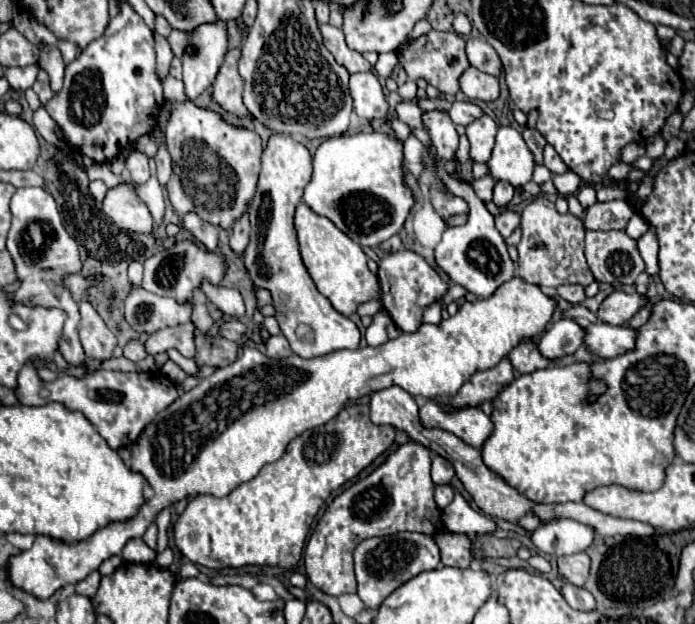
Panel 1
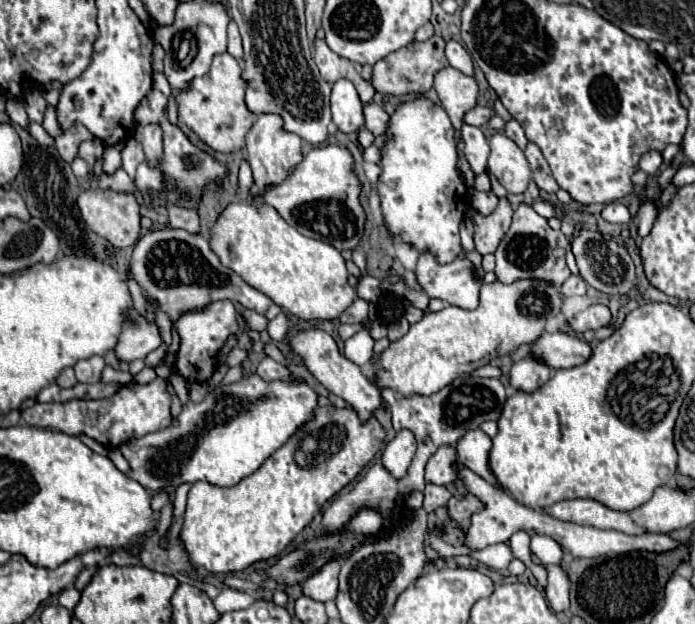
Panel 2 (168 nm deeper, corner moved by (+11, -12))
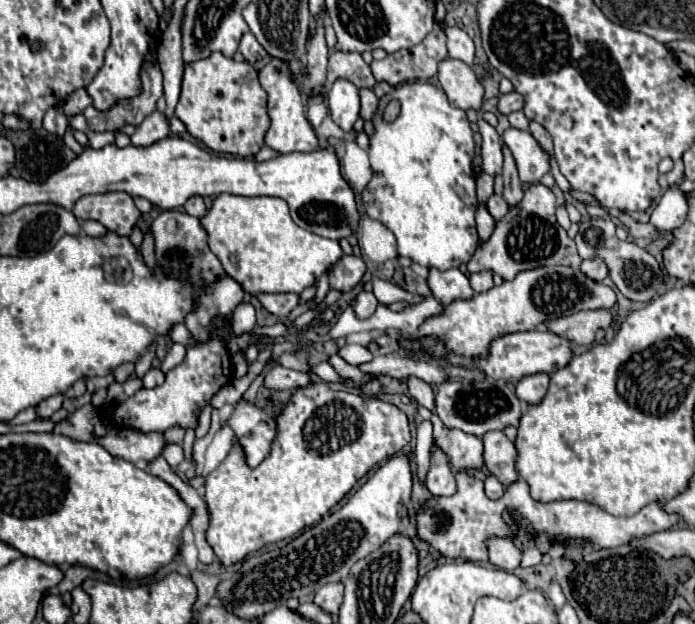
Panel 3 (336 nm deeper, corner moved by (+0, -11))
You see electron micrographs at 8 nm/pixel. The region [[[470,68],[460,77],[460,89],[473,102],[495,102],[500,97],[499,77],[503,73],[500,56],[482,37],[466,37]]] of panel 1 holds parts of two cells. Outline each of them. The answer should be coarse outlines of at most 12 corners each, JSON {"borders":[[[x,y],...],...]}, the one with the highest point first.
{"borders":[[[466,37],[465,51],[472,67],[502,75],[500,56],[484,38]],[[470,68],[460,89],[473,102],[495,102],[499,77]]]}

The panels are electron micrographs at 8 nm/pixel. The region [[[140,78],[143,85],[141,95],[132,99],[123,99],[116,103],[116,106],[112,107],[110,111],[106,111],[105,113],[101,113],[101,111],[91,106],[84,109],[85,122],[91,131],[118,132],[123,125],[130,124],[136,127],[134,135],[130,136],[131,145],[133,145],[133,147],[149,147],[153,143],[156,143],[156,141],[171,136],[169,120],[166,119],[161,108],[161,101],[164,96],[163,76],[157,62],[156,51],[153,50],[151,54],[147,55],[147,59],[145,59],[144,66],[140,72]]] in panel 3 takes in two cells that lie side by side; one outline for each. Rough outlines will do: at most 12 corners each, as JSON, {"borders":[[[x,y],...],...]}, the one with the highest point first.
{"borders":[[[156,51],[140,72],[141,95],[101,113],[88,106],[84,118],[95,132],[138,127],[161,108],[163,76]],[[162,108],[130,136],[133,147],[149,147],[171,136]]]}

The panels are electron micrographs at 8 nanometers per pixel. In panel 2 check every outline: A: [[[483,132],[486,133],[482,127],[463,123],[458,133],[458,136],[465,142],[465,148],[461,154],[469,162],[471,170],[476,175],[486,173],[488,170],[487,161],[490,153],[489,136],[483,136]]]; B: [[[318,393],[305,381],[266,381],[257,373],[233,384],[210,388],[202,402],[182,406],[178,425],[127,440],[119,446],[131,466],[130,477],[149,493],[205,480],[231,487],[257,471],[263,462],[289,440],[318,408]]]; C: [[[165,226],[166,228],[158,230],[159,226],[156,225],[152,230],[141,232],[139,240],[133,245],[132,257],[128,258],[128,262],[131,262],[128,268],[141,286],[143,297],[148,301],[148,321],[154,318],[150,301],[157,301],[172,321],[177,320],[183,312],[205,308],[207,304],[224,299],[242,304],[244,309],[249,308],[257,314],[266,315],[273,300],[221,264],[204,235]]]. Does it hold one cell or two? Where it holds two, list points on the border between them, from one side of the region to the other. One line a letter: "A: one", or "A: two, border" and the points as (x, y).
A: one
B: one
C: one

